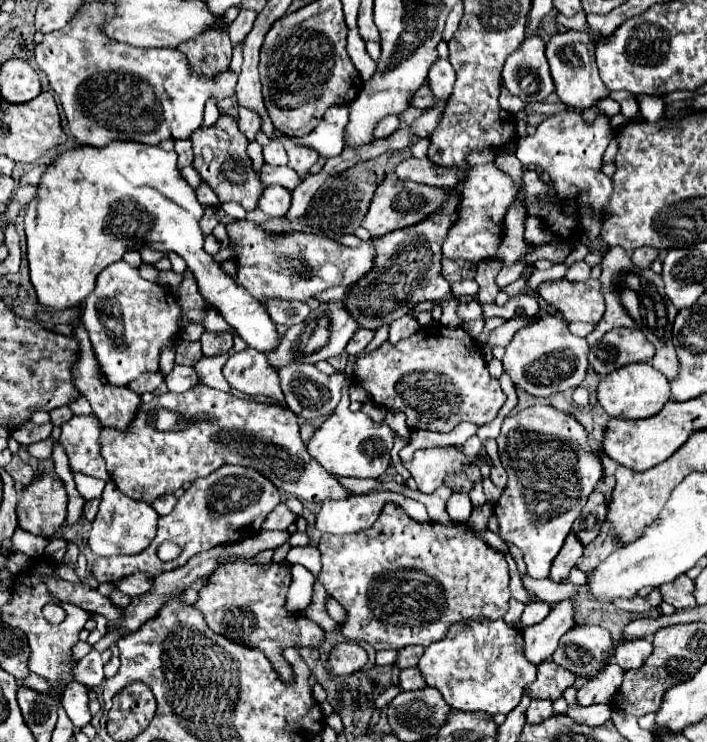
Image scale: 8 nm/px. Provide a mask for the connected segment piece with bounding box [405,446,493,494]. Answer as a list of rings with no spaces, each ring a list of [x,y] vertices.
[[[445,446],[445,448],[427,448],[417,450],[413,460],[405,464],[405,468],[415,478],[421,492],[433,492],[439,486],[445,484],[445,478],[449,474],[461,474],[469,466],[493,466],[493,460],[489,456],[475,456],[469,458],[459,446]]]

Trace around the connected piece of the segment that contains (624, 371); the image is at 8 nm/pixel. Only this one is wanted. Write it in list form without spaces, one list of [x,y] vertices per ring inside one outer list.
[[[629,364],[615,370],[613,374],[601,376],[601,382],[597,386],[597,396],[605,412],[611,414],[613,418],[637,420],[657,414],[661,406],[665,406],[665,402],[671,400],[671,390],[665,374],[655,370],[651,364]]]

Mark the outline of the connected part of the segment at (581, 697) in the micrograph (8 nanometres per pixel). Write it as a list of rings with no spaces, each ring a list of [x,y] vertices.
[[[609,662],[601,674],[587,680],[583,688],[577,692],[577,706],[585,708],[599,702],[611,704],[613,696],[621,686],[621,680],[623,680],[623,670],[615,662]]]

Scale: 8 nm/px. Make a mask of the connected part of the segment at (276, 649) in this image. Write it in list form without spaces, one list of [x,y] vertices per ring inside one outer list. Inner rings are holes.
[[[227,562],[227,564],[221,564],[213,572],[213,576],[209,576],[207,586],[199,590],[199,600],[193,604],[193,608],[203,612],[207,626],[215,634],[225,636],[231,642],[245,644],[245,646],[255,646],[257,650],[261,650],[269,658],[271,666],[277,670],[281,680],[289,682],[289,680],[293,680],[293,666],[285,660],[283,650],[289,648],[289,646],[295,646],[295,648],[315,648],[315,646],[321,646],[323,640],[325,640],[325,632],[323,632],[323,628],[319,624],[309,620],[301,612],[287,610],[287,590],[289,590],[289,584],[291,584],[291,568],[287,564],[275,564],[275,562],[269,562],[269,564]]]

